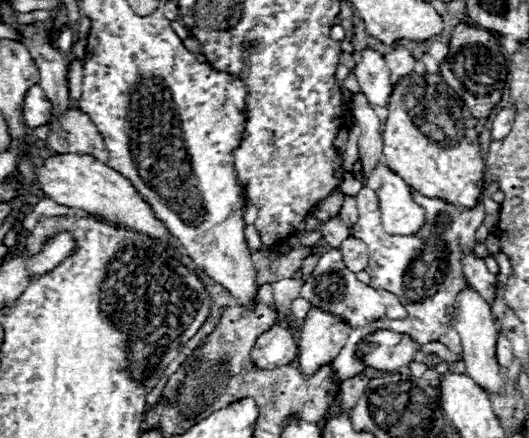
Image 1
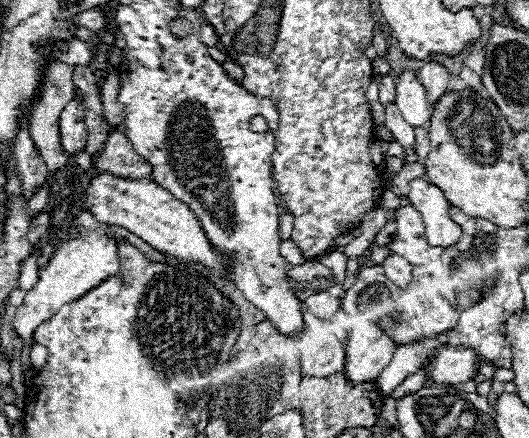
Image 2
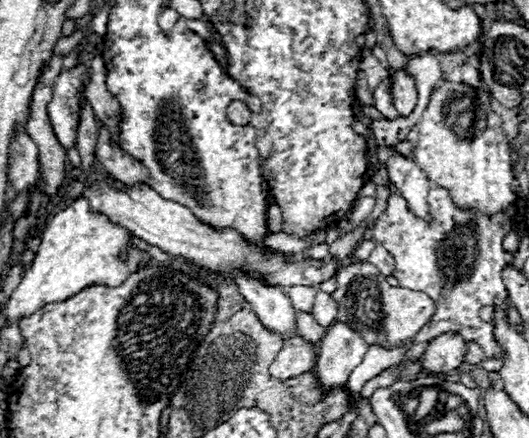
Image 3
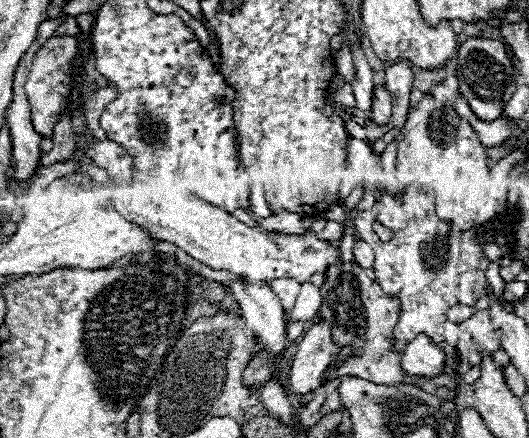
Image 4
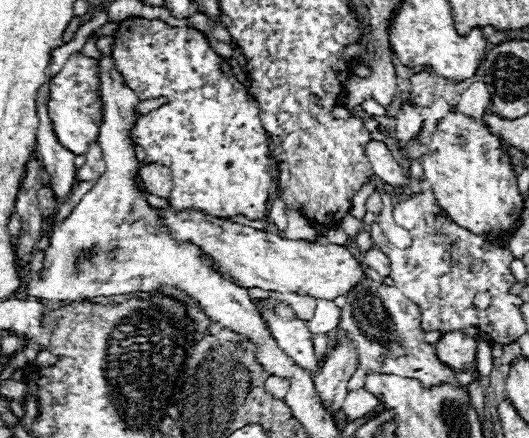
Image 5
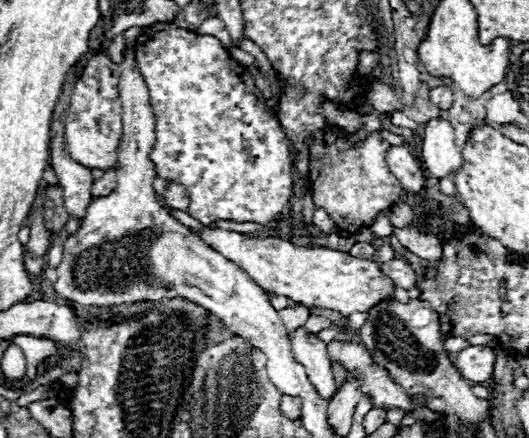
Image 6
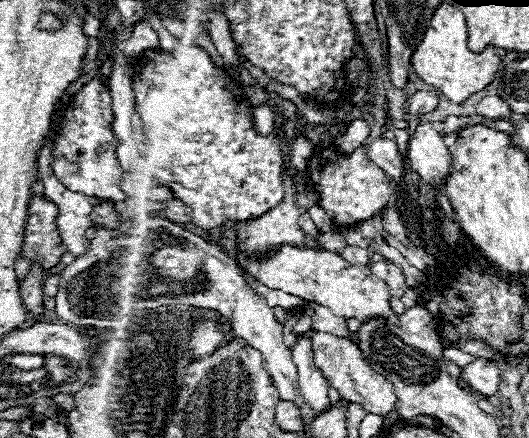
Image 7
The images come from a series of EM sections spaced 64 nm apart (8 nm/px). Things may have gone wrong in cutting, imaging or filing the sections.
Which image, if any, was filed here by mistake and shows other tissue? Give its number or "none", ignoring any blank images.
none

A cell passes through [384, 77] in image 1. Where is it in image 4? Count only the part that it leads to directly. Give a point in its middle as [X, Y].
[383, 106]

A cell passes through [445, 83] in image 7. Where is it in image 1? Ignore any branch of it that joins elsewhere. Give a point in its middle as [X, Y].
[391, 13]

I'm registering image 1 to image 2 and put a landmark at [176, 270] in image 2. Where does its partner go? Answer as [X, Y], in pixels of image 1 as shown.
[145, 254]

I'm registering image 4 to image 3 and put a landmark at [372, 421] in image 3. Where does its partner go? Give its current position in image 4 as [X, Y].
[339, 414]

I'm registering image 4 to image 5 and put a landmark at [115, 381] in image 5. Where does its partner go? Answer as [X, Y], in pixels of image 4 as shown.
[87, 367]

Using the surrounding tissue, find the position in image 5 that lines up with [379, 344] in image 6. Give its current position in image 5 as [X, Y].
[365, 330]

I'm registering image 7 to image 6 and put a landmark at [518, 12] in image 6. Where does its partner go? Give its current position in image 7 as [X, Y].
[502, 16]

